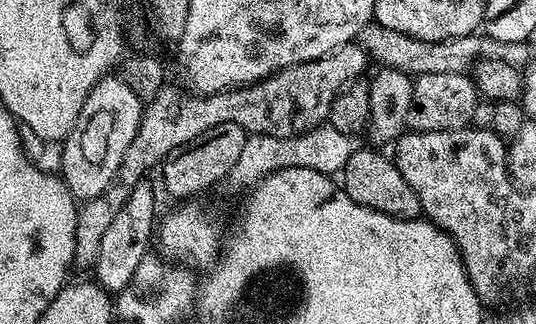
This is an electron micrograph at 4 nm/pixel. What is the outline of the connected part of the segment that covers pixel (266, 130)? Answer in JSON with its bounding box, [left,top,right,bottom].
[75,40,370,268]

